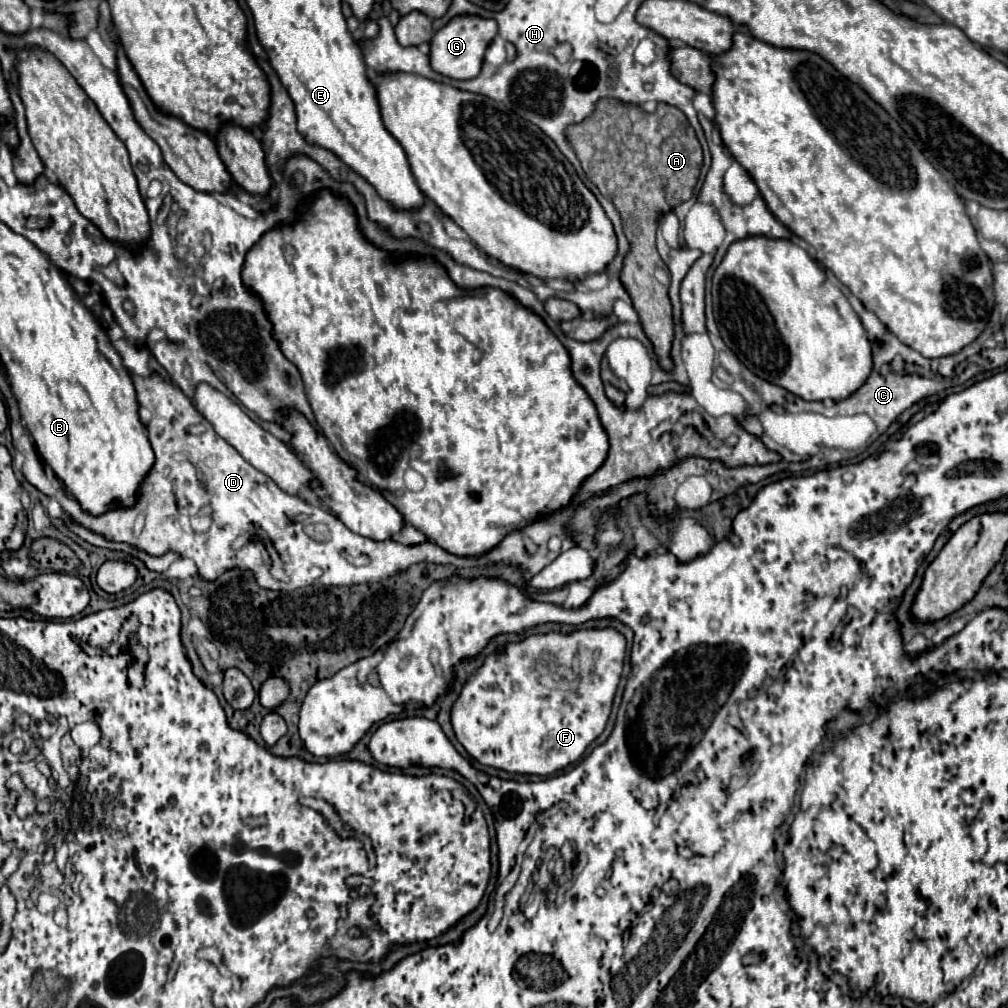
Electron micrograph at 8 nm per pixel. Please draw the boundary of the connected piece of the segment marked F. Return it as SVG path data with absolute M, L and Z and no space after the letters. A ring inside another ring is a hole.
M612 627L530 635L518 643L506 643L504 651L484 657L482 667L468 677L458 699L452 703L450 721L456 739L478 763L508 773L549 776L564 769L566 765L576 763L586 747L604 731L620 681L624 655L626 639Z

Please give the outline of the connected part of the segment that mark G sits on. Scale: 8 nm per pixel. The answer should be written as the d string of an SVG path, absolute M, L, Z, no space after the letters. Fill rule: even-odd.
M456 15L442 29L438 29L430 41L430 63L432 69L452 79L472 79L480 73L484 51L498 35L494 19L482 19L478 15Z

